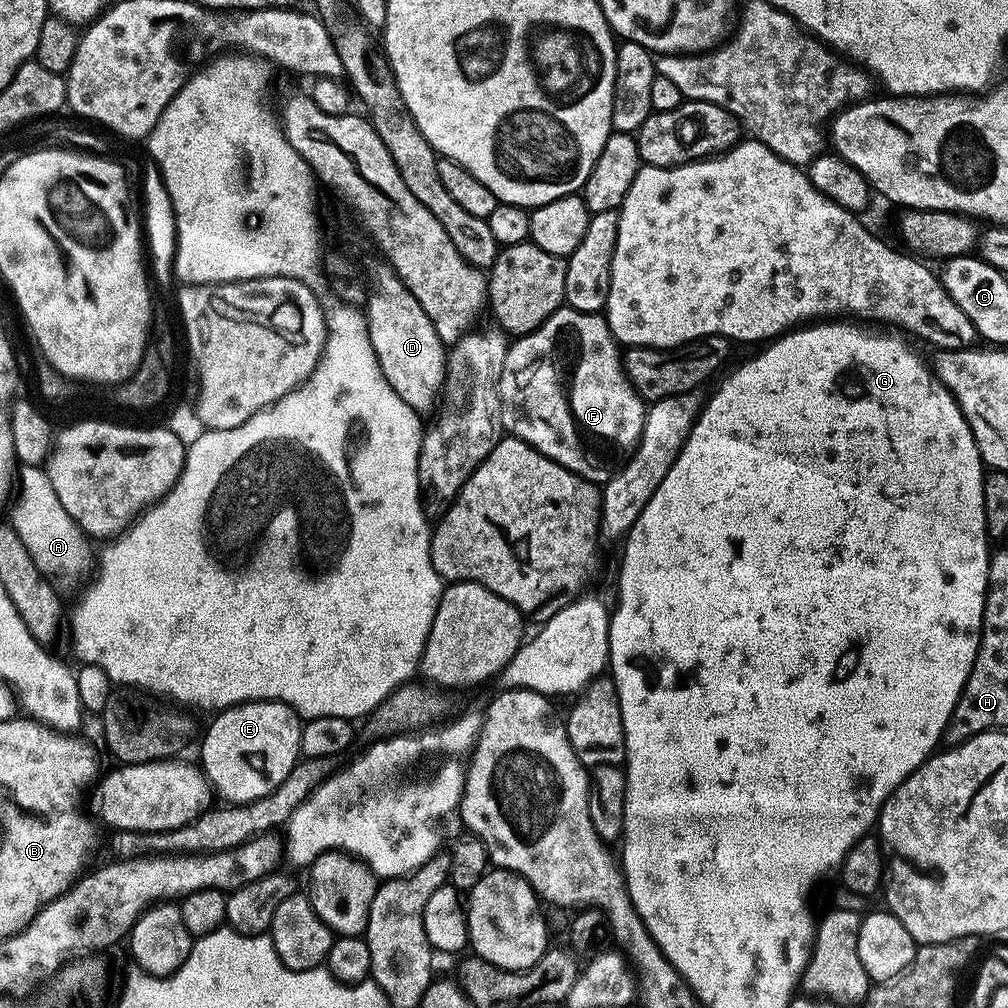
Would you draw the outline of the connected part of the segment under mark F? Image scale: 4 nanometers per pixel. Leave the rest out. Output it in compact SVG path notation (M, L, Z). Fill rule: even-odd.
M561 306L542 326L538 326L530 334L517 336L509 343L506 354L506 366L502 366L502 378L500 379L500 409L502 410L502 426L505 433L517 436L522 442L529 444L531 448L538 449L546 458L558 462L566 470L578 474L583 480L591 480L597 486L603 486L620 471L622 465L636 453L636 447L640 444L640 435L644 429L645 401L633 390L632 383L624 373L624 361L622 359L621 345L612 336L612 331L607 319L599 312L579 312L567 306Z

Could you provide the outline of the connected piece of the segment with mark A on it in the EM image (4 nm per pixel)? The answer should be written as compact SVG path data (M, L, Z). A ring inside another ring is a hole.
M21 467L18 472L18 487L14 492L11 505L10 525L17 532L18 538L26 546L35 566L52 582L61 580L64 584L76 584L88 571L94 568L94 552L89 537L66 514L66 509L58 499L58 493L51 484L47 471L43 467ZM16 500L16 505L15 504ZM13 507L13 508L12 508Z

